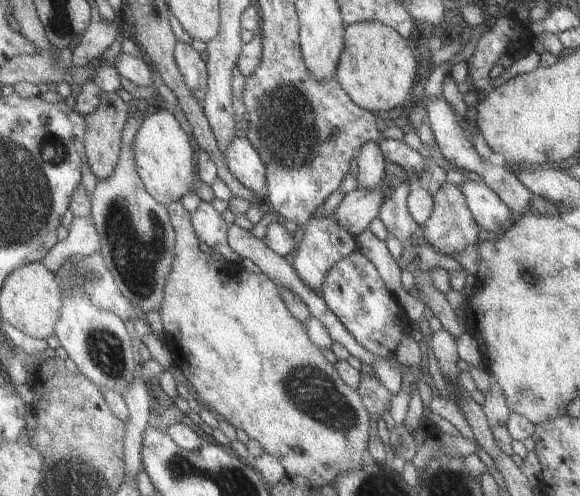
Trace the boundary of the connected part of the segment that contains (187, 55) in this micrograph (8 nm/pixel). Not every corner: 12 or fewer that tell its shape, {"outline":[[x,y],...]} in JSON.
{"outline":[[177,41],[174,54],[185,84],[202,106],[206,62],[191,44]]}

